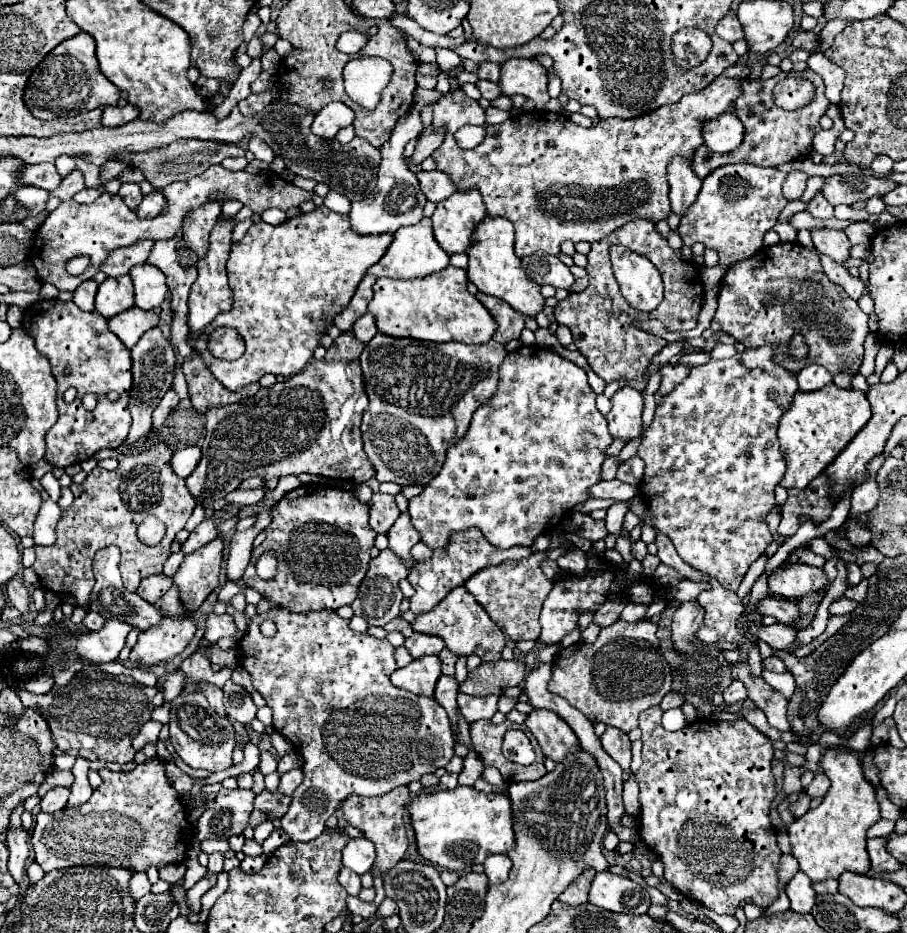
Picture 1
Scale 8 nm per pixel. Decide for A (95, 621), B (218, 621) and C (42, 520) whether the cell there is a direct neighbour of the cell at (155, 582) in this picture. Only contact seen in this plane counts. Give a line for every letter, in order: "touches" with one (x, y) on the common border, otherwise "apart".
A: apart
B: apart
C: apart

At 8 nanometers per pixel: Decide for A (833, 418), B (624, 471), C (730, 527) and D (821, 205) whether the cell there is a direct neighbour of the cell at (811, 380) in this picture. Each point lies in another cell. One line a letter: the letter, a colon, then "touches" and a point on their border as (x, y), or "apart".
A: touches (814, 390)
B: apart
C: touches (796, 381)
D: apart

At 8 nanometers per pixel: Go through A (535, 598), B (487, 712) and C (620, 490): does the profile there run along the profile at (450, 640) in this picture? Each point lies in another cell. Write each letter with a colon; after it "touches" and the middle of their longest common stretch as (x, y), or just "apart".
A: touches (486, 612)
B: apart
C: apart

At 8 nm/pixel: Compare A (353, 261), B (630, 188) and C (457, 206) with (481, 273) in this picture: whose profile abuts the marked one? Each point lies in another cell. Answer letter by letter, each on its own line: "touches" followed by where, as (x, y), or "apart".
A: apart
B: touches (513, 229)
C: touches (473, 233)

